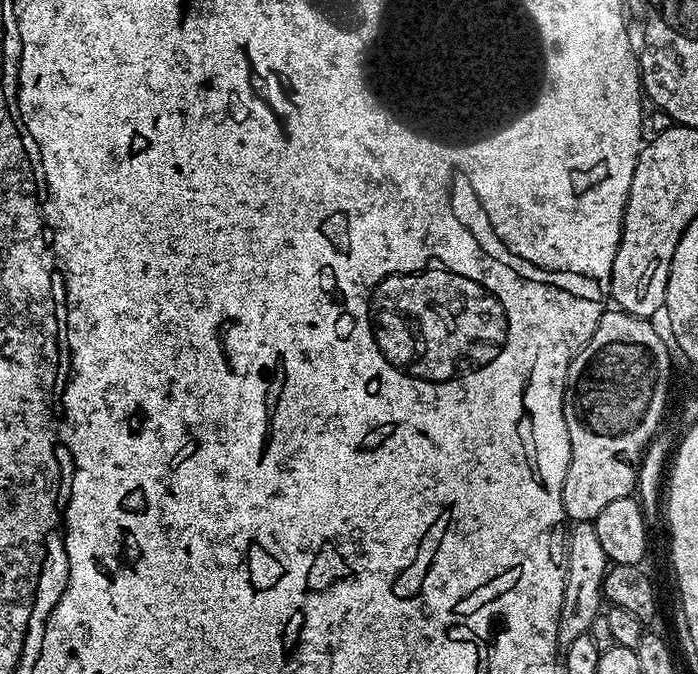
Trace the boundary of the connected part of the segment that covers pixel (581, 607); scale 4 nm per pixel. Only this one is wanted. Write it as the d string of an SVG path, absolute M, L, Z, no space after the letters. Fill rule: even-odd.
M577 520L571 525L572 533L568 536L568 560L566 559L566 571L564 574L564 601L558 618L557 649L563 650L574 643L577 638L589 635L592 630L594 618L602 614L602 601L604 600L604 575L608 573L610 561L606 550L602 550L602 542L598 538L598 530L595 523L586 520Z

